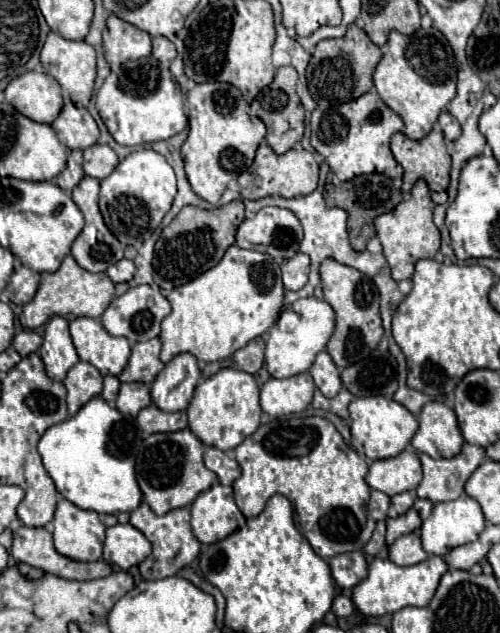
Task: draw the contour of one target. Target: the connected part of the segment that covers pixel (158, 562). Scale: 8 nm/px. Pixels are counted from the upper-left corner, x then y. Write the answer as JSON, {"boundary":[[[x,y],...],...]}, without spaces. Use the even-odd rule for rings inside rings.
{"boundary":[[[141,502],[137,510],[131,512],[131,524],[141,530],[147,540],[153,544],[153,552],[149,558],[145,558],[139,564],[141,576],[145,580],[157,580],[157,578],[167,578],[167,576],[177,576],[185,566],[189,566],[201,552],[201,542],[195,538],[191,532],[189,524],[189,510],[187,508],[177,508],[167,512],[165,516],[157,516],[147,502]]]}

